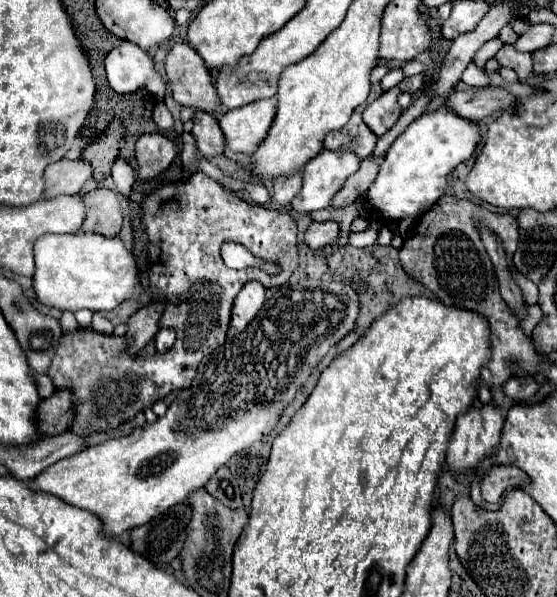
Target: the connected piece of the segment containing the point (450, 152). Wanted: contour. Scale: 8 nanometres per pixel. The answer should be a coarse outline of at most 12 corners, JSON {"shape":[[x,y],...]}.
{"shape":[[421,114],[365,194],[383,222],[419,216],[475,152],[477,124]]}

